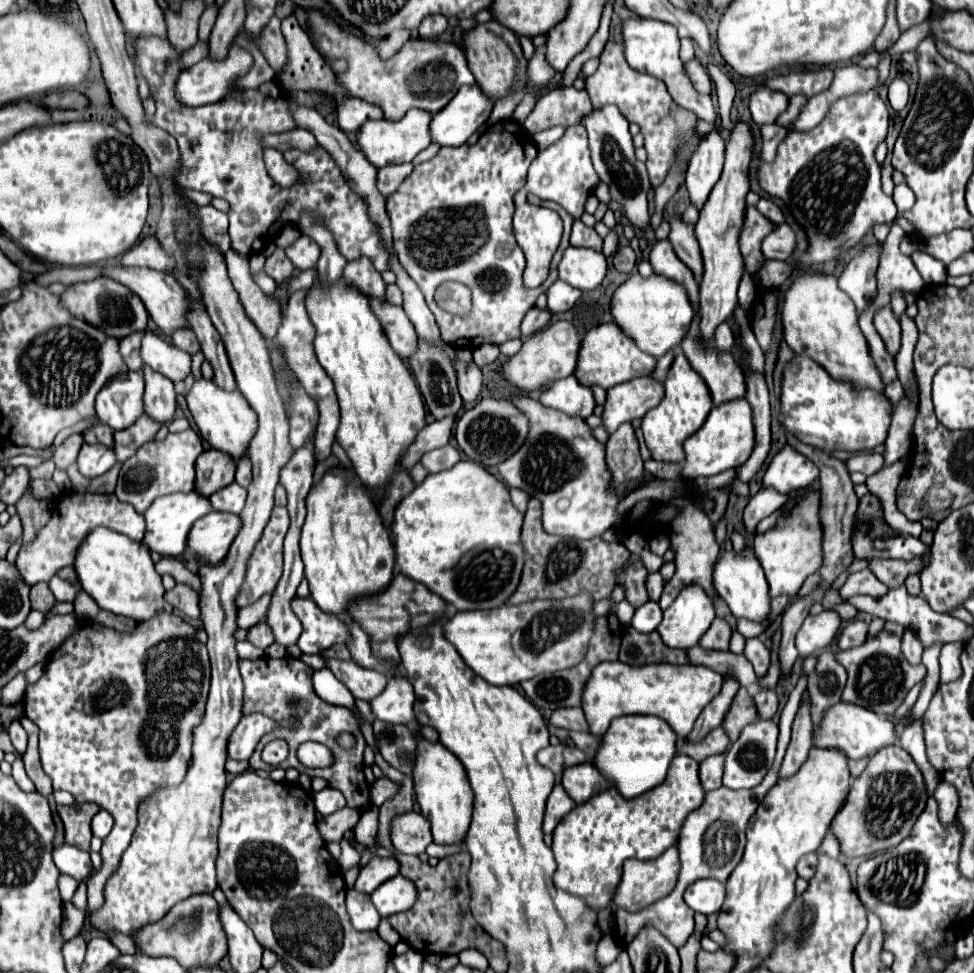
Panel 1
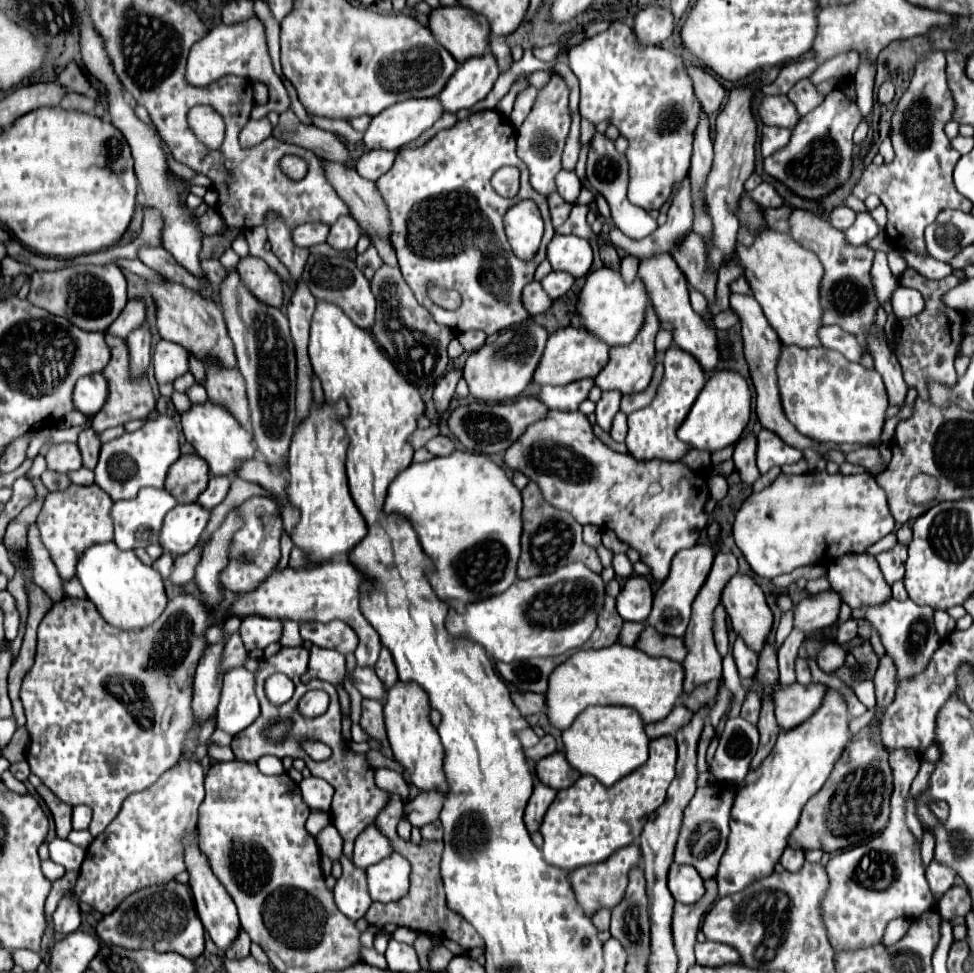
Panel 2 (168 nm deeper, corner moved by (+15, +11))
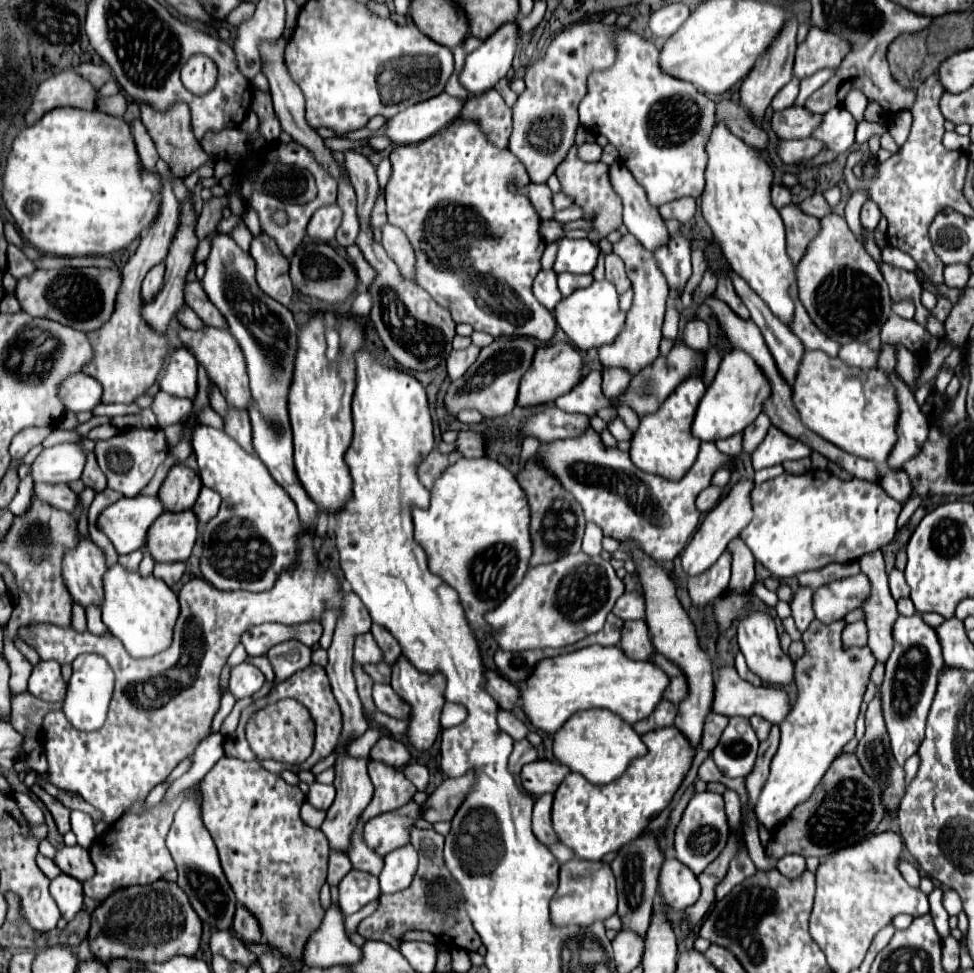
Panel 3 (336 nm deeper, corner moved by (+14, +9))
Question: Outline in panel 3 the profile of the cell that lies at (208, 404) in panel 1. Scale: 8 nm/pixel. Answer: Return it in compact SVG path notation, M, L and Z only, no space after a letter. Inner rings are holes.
M199 423L193 429L193 451L199 463L199 475L205 487L221 495L221 513L217 513L203 529L203 557L201 573L205 581L221 591L267 591L273 587L277 575L295 559L297 535L301 533L301 519L297 515L295 503L289 499L283 487L277 487L277 481L265 471L265 465L257 455L251 455L241 449L241 445L229 437L223 429L215 429Z

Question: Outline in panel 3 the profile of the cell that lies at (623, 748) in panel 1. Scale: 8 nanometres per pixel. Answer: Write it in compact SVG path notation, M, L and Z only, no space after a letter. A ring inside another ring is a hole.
M589 709L575 713L553 737L553 753L555 759L567 765L571 771L581 773L593 785L603 785L619 779L629 763L647 753L647 747L633 731L629 723L625 723L619 715L609 709Z

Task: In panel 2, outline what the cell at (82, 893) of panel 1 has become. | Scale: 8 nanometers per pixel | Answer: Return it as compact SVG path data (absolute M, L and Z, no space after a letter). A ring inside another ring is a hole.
M50 859L42 861L41 868L45 877L51 882L61 878L66 872L65 869L60 869L60 865L56 865L56 863L50 861Z

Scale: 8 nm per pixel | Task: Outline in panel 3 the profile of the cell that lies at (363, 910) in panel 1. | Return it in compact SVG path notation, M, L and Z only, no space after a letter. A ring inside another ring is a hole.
M349 871L339 883L339 907L345 915L353 915L379 897L379 879L365 871Z

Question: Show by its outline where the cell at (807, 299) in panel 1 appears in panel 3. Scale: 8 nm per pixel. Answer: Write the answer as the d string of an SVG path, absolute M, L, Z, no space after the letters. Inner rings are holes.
M723 123L715 125L707 143L707 155L705 191L701 197L703 217L721 245L729 267L757 291L777 319L791 325L795 315L791 289L797 289L797 267L785 251L785 225L769 199L771 167L753 147L731 135Z

